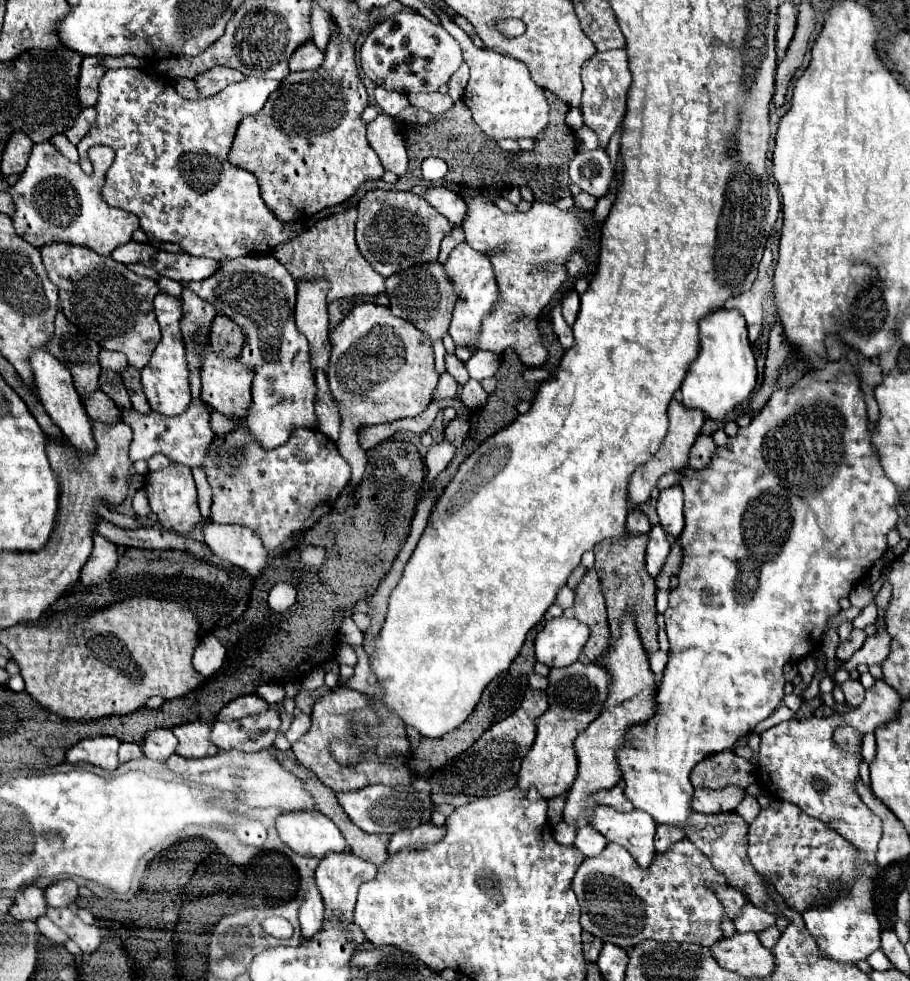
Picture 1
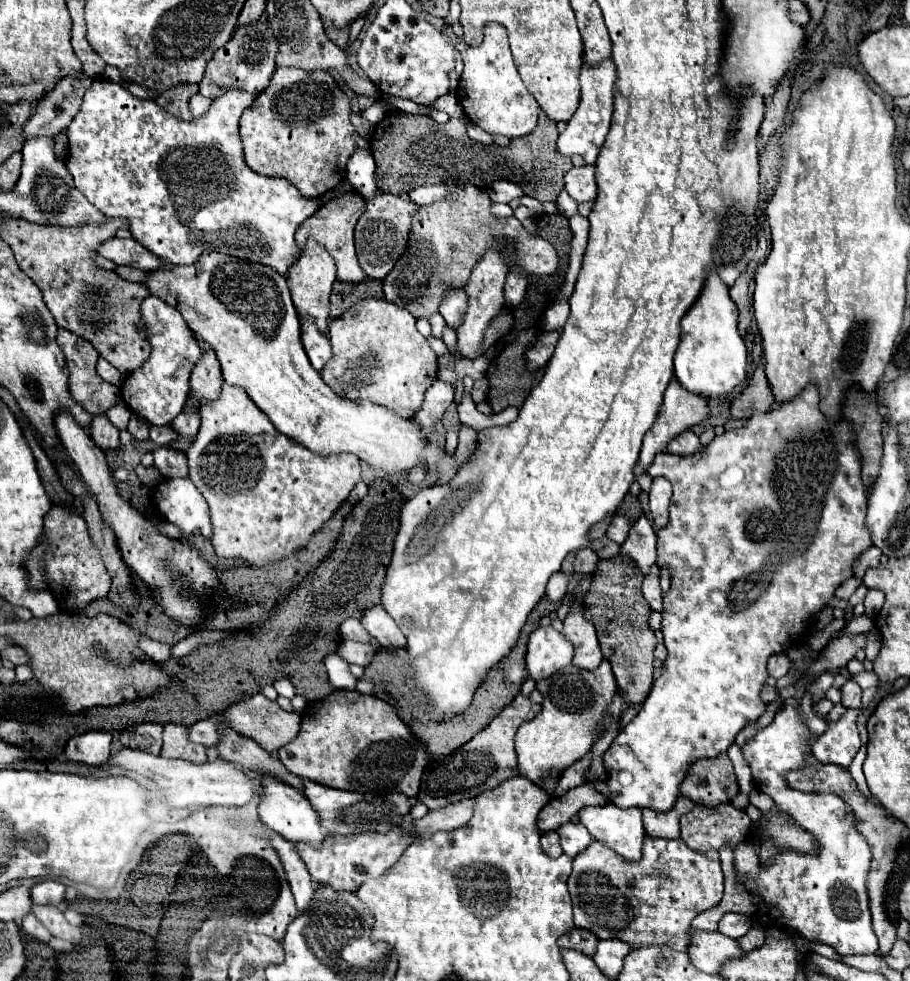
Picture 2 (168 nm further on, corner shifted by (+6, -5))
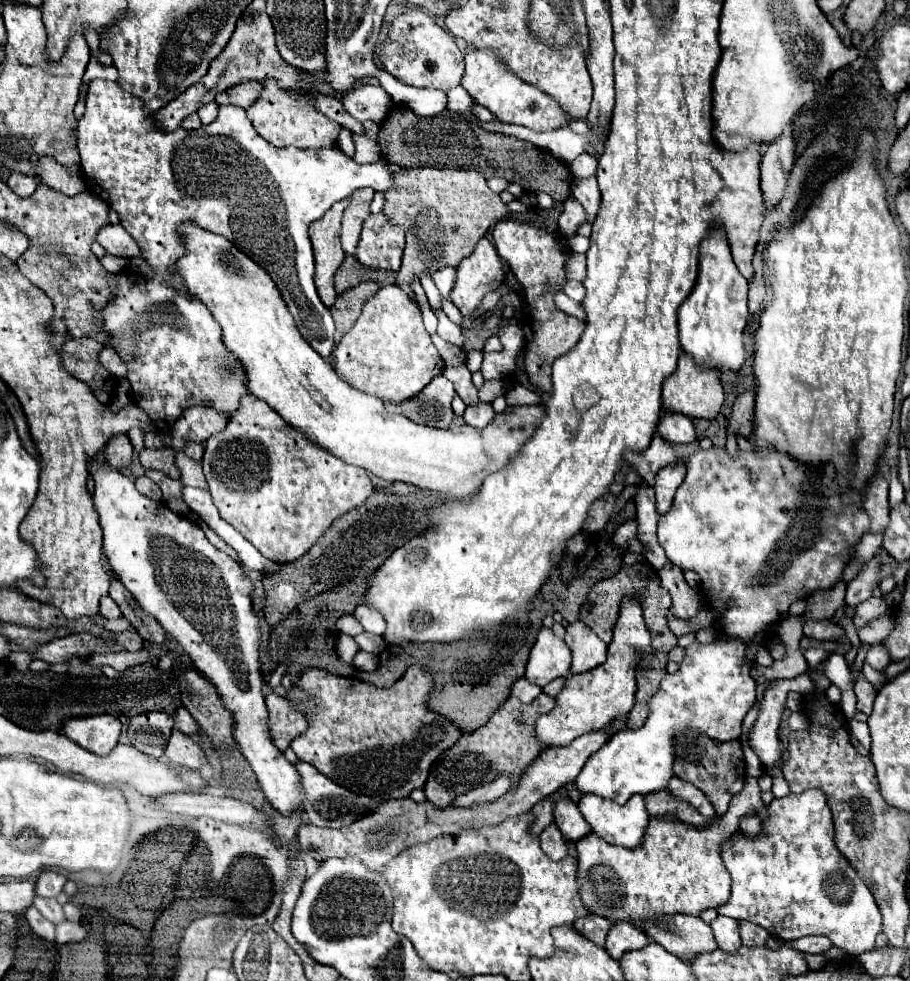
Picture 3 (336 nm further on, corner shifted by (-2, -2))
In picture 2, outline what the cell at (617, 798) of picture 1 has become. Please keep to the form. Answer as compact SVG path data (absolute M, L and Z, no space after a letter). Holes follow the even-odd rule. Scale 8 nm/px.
M576 786L568 790L562 798L552 798L540 812L538 828L542 832L556 830L558 826L574 820L578 812L586 806L604 806L608 804L606 796L602 796L596 788L588 786Z

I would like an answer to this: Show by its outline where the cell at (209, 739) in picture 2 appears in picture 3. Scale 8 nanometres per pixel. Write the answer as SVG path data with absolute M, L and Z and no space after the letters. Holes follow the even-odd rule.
M180 707L176 713L174 713L174 727L186 735L192 735L198 731L198 723L194 721L194 717L184 709Z

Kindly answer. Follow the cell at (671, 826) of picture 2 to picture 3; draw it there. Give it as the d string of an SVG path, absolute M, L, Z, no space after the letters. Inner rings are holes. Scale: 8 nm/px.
M672 777L670 783L668 783L668 789L672 795L688 801L694 809L698 809L704 817L714 817L714 807L710 805L708 797L694 785L690 785L688 781L682 781L678 777Z

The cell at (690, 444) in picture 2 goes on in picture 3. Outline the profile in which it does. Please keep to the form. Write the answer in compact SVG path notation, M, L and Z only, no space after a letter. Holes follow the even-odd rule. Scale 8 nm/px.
M662 411L660 423L658 423L658 433L662 439L670 443L694 443L696 441L696 431L694 423L690 417L682 417L682 413L666 413Z

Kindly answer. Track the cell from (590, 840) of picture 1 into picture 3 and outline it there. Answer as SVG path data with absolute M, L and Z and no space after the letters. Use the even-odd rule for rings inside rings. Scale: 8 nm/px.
M570 799L558 801L558 805L554 805L554 821L562 835L572 841L578 841L590 833L590 825L584 821L576 803L572 803Z

